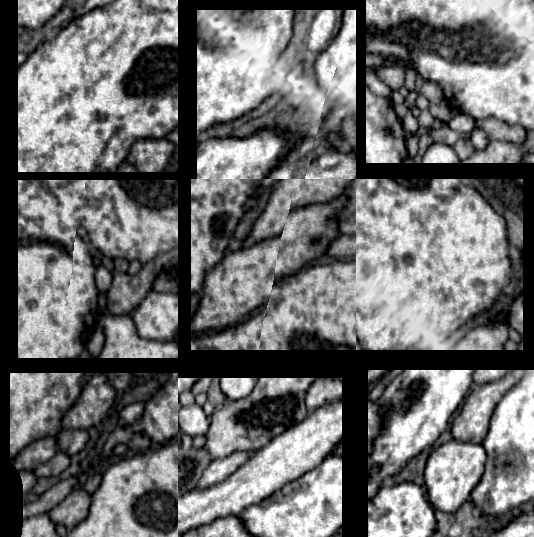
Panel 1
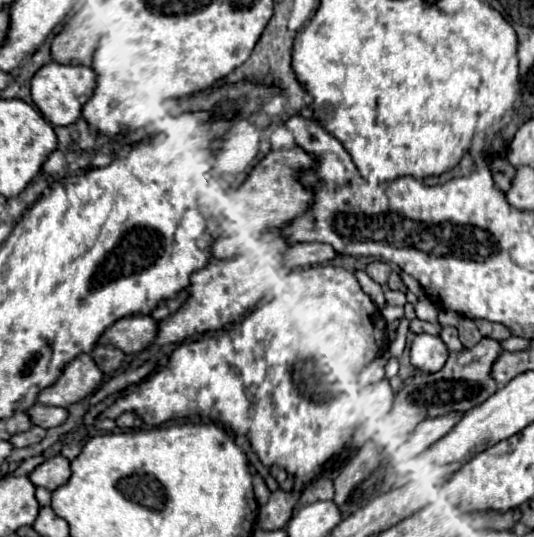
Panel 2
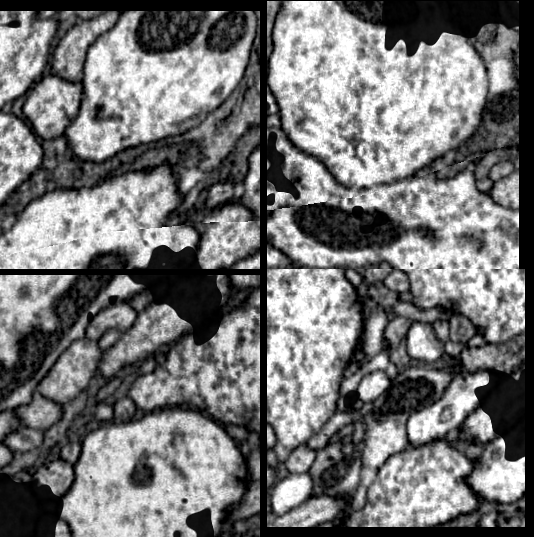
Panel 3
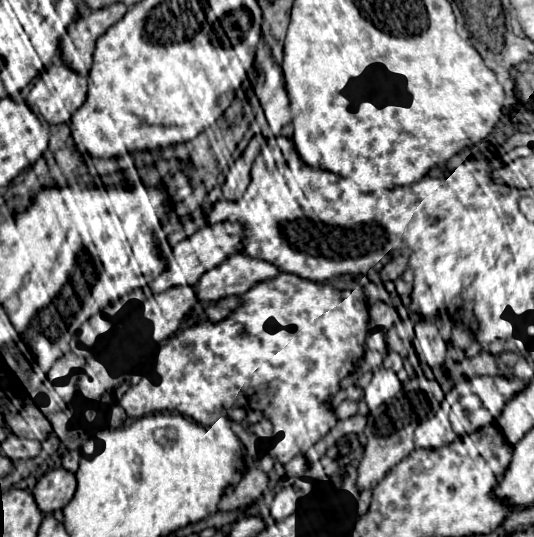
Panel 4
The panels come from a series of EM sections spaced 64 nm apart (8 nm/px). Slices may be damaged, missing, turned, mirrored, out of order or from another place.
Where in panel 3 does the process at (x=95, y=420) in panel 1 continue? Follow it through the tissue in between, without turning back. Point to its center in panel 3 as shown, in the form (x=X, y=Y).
(x=76, y=368)

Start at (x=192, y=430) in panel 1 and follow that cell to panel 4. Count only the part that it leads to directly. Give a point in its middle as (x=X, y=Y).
(x=385, y=385)

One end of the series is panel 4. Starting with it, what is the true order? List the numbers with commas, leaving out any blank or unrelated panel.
4, 3, 2, 1

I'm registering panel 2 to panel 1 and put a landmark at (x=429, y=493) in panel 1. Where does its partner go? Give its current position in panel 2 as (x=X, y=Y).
(x=43, y=109)

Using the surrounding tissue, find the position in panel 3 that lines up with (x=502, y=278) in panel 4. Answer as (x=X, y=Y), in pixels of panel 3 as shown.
(x=496, y=280)

